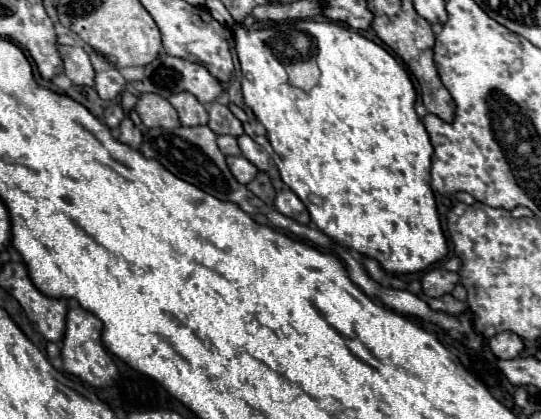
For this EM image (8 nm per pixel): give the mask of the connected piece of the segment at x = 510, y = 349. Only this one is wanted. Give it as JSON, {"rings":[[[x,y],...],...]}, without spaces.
{"rings":[[[512,331],[498,333],[494,339],[488,341],[488,345],[498,359],[516,359],[524,349],[524,341]]]}

